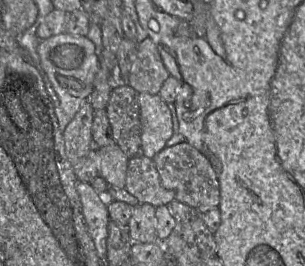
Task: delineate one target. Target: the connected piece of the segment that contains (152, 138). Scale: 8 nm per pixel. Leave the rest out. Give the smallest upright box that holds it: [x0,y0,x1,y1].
[138,93,173,159]

